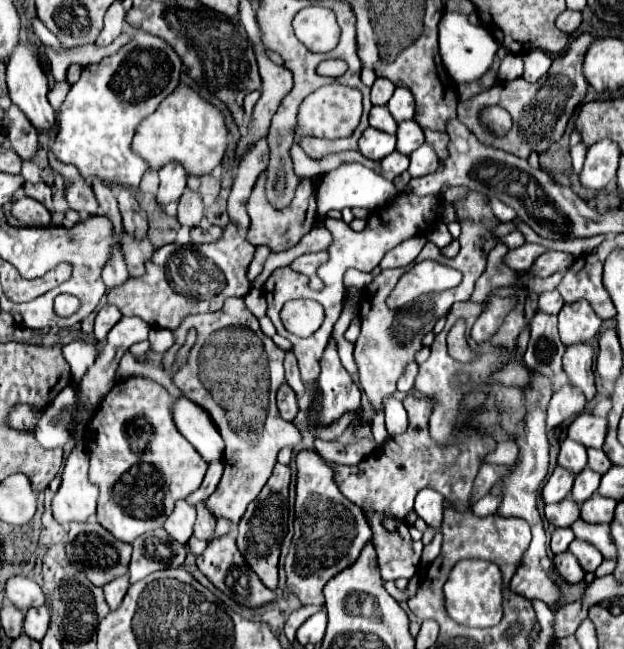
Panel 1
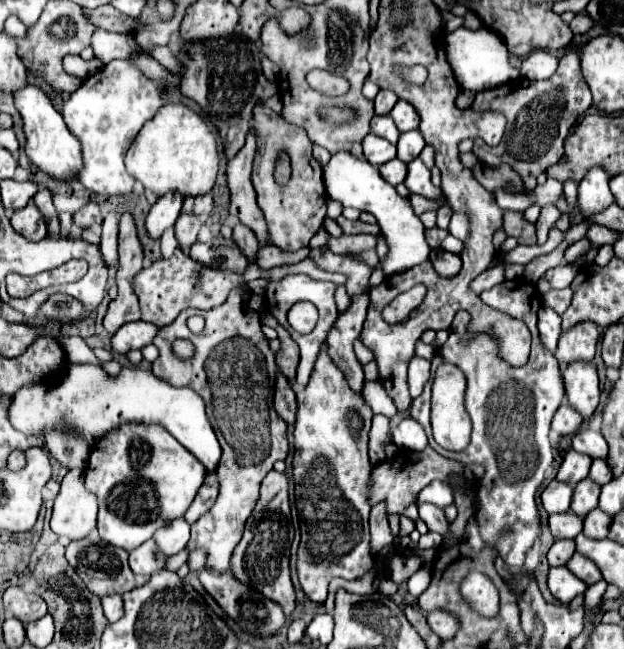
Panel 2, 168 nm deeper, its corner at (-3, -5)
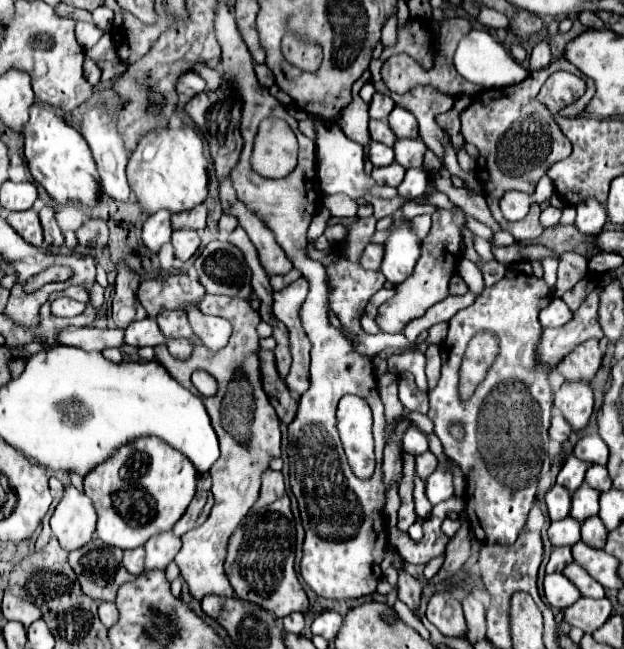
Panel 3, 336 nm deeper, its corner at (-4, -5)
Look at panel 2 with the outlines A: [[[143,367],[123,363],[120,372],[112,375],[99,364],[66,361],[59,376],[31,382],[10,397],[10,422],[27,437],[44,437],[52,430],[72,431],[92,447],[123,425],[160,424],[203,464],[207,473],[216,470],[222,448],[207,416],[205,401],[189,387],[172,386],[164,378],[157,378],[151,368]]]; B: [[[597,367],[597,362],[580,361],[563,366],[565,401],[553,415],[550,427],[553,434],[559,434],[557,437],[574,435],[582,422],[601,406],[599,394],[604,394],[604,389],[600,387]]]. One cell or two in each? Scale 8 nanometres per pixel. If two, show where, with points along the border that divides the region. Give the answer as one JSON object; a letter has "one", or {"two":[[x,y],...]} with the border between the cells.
{"A":"one","B":{"two":[[565,399],[574,409],[584,419]]}}

